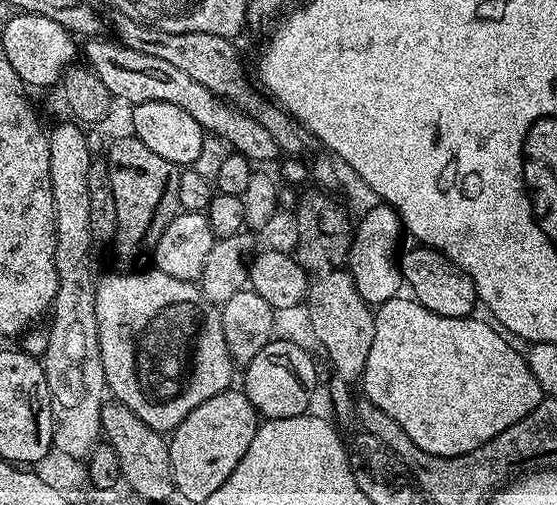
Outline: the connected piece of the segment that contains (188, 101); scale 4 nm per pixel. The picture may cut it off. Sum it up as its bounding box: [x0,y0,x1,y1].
[84,37,281,163]

